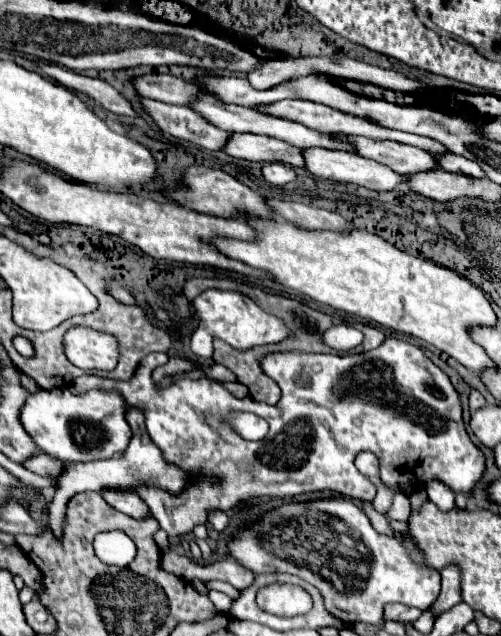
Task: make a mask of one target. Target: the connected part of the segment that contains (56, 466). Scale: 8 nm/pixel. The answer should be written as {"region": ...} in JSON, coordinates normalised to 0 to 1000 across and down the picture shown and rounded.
{"region":[[[84,714],[72,717],[72,723],[56,723],[56,730],[48,730],[48,736],[56,736],[60,742],[68,745],[80,745],[80,748],[100,748],[100,752],[116,752],[124,742],[128,742],[128,726],[100,717],[100,714]]]}

